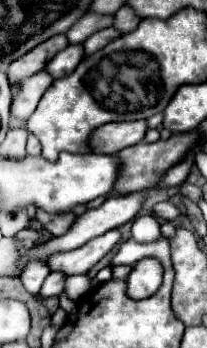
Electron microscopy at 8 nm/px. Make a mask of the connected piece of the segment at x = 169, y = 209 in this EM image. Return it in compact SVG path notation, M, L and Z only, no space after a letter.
M159 202L153 206L153 214L157 214L159 218L165 218L165 220L175 220L181 212L171 202Z

